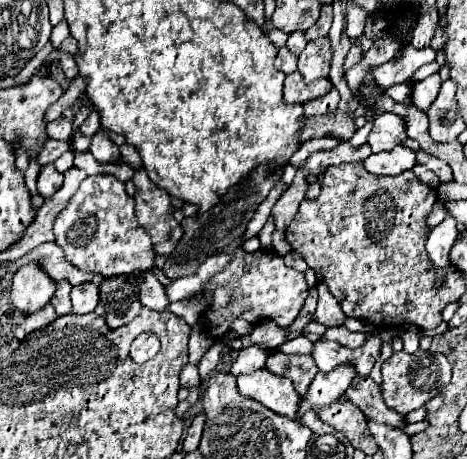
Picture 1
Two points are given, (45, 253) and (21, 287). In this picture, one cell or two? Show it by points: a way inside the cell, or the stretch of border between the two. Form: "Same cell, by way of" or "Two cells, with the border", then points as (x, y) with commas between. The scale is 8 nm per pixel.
Two cells, with the border (19, 265), (27, 263), (27, 261), (38, 261), (39, 265), (50, 275), (50, 278), (52, 280), (55, 280), (57, 283)

